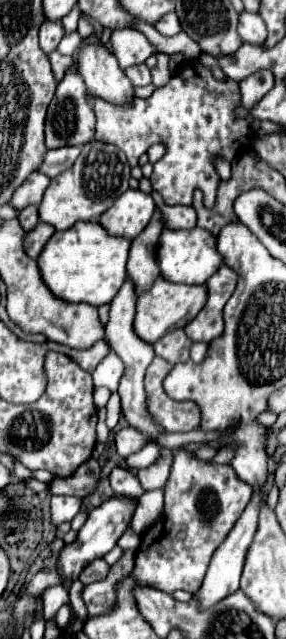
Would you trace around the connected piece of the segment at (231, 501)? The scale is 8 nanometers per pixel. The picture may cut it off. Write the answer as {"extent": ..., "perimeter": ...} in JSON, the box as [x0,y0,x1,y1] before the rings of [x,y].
{"extent":[135,450,251,594],"perimeter":[[[175,450],[171,476],[165,486],[165,506],[159,518],[143,532],[141,546],[135,554],[135,582],[155,586],[173,594],[175,590],[197,592],[207,572],[209,560],[219,544],[227,538],[239,514],[243,514],[251,486],[243,484],[229,464],[211,464],[193,458],[191,452]]]}

